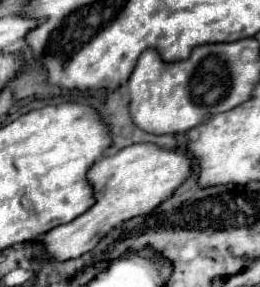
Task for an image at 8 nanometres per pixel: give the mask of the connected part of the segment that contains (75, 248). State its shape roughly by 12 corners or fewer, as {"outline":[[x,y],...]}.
{"outline":[[139,143],[89,171],[97,203],[45,233],[49,257],[91,251],[191,175],[175,149]]}

